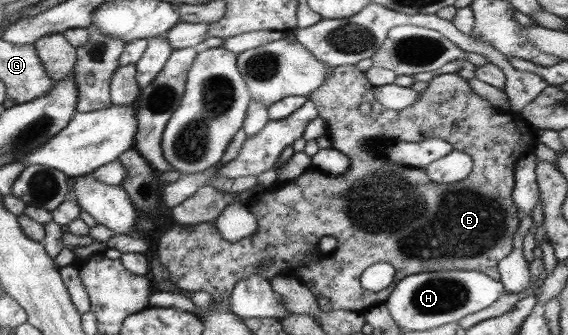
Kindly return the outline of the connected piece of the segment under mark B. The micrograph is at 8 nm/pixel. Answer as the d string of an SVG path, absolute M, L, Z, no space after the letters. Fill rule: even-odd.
M355 65L331 68L327 80L323 80L319 88L307 94L307 99L312 101L317 115L326 124L325 134L330 140L330 147L348 157L347 171L330 176L310 166L295 179L253 195L243 204L255 218L255 233L239 241L227 242L221 238L215 229L214 220L197 225L172 226L159 235L155 253L156 260L167 271L173 285L190 292L206 291L212 300L221 300L229 297L239 280L251 274L259 274L269 281L277 274L293 275L315 296L317 306L323 312L344 309L362 314L366 309L384 303L389 296L389 289L371 292L360 286L362 271L377 262L387 262L395 267L393 285L407 275L427 269L475 270L495 281L499 280L500 275L495 266L511 251L513 235L520 222L519 211L511 200L514 162L531 151L537 141L536 129L519 115L495 108L475 94L467 80L449 73L433 76L415 103L401 111L383 108L375 100L373 86L367 82L364 72ZM361 102L371 106L369 115L359 113L357 106ZM433 137L443 139L451 145L451 149L471 156L472 168L467 177L455 183L437 185L422 168L389 163L385 156L375 150L377 145L384 145L385 142L420 142ZM327 236L336 239L337 246L331 254L318 255L317 242Z

